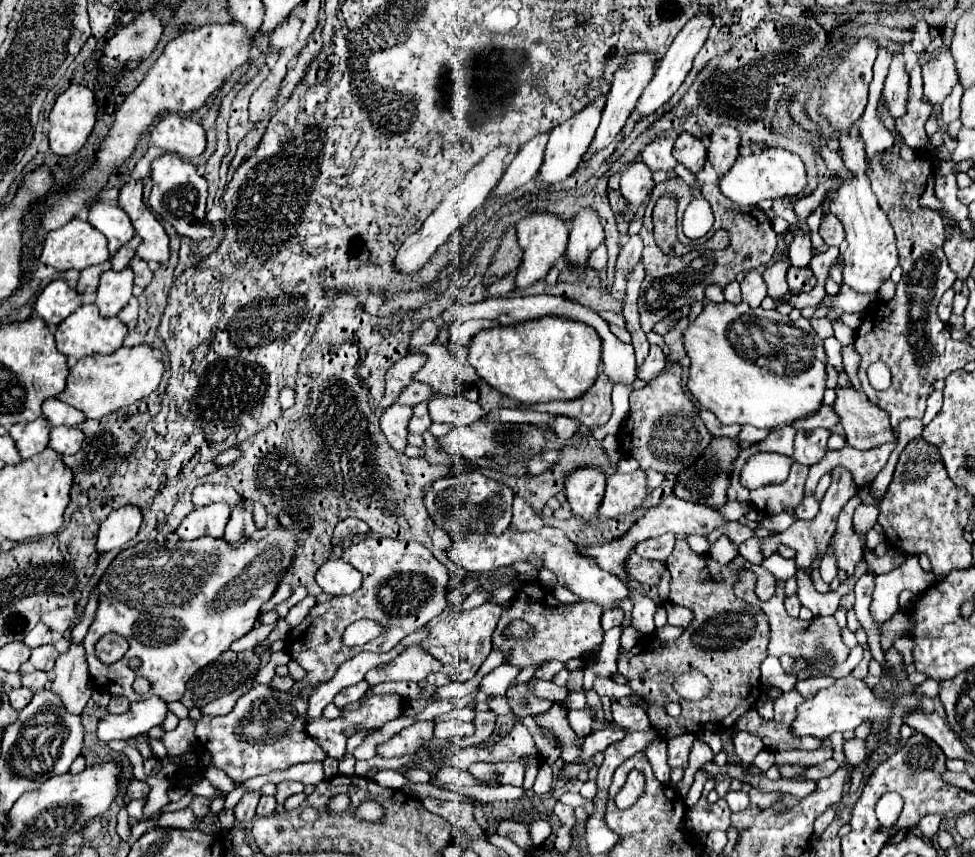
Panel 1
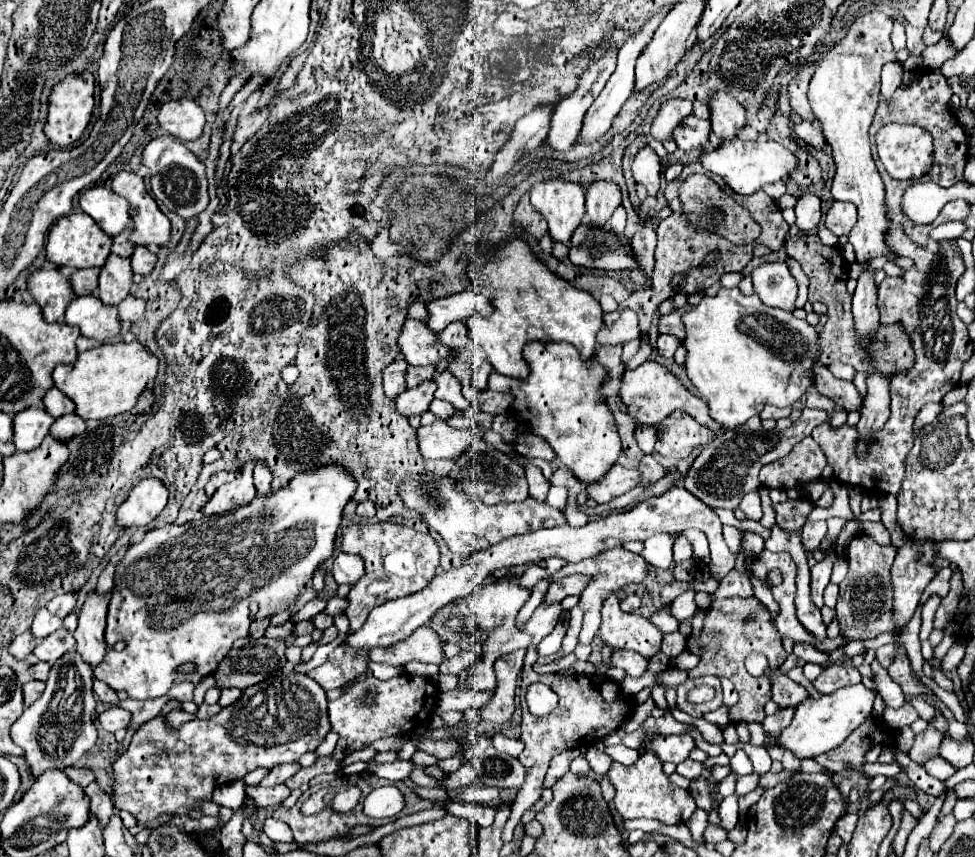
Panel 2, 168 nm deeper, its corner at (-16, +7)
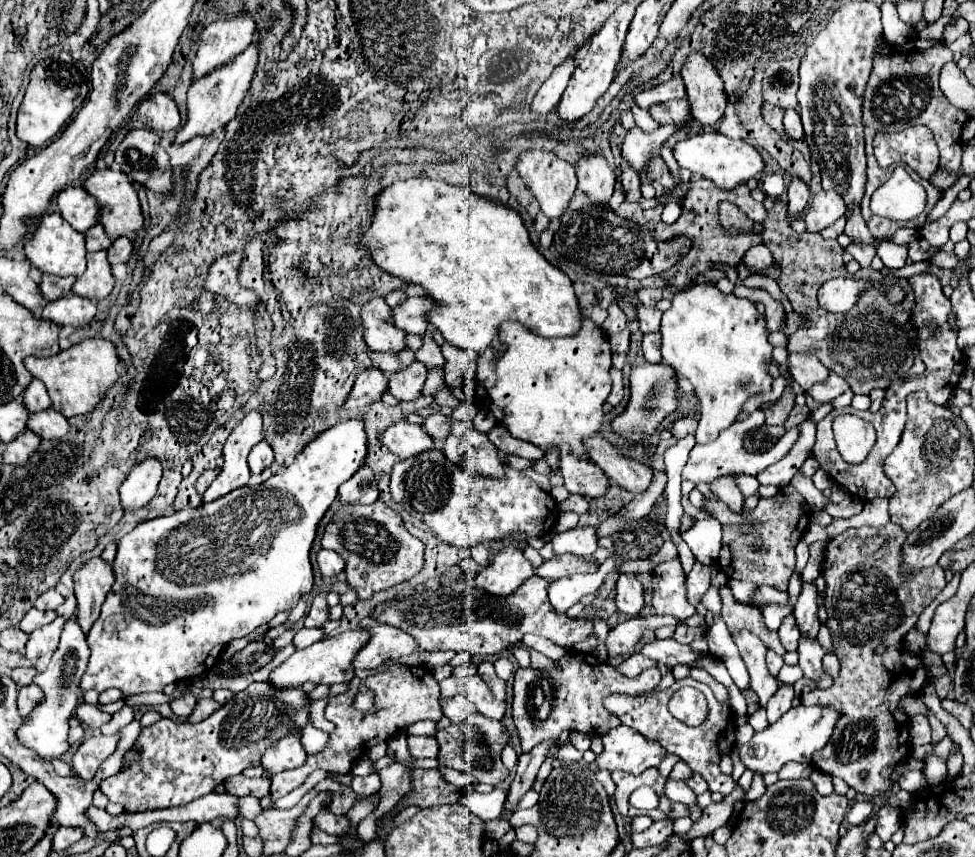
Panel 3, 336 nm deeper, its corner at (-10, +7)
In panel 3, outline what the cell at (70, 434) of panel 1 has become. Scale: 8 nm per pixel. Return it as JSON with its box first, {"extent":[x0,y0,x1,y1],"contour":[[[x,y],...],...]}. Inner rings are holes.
{"extent":[28,409,70,439],"contour":[[[46,409],[42,413],[30,415],[28,429],[34,431],[36,435],[40,435],[42,439],[60,439],[70,431],[70,423],[56,409]]]}

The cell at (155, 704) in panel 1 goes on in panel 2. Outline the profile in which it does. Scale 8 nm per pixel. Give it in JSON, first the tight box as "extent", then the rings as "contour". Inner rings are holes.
{"extent":[98,707,130,733],"contour":[[[110,707],[108,711],[100,713],[98,717],[100,725],[104,727],[104,731],[110,731],[110,733],[116,733],[118,729],[126,729],[128,723],[130,723],[130,715],[126,709],[120,709],[120,707]]]}

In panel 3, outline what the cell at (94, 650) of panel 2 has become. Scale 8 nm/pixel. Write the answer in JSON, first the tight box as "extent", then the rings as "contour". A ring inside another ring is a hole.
{"extent":[74,557,114,633],"contour":[[[94,557],[74,575],[74,595],[78,599],[78,625],[84,633],[90,631],[90,625],[98,619],[100,607],[114,585],[112,565],[104,559]]]}

